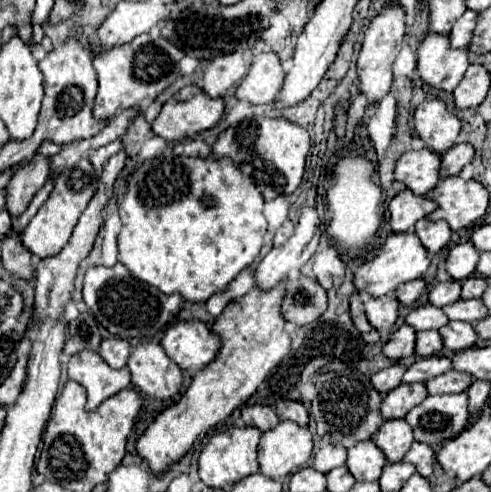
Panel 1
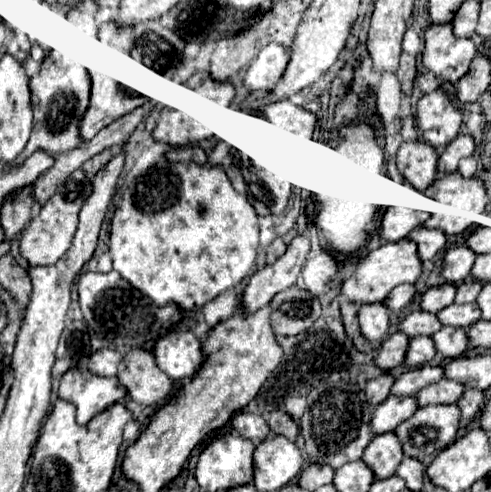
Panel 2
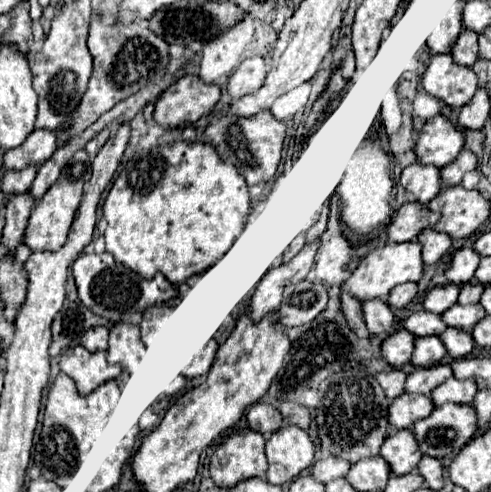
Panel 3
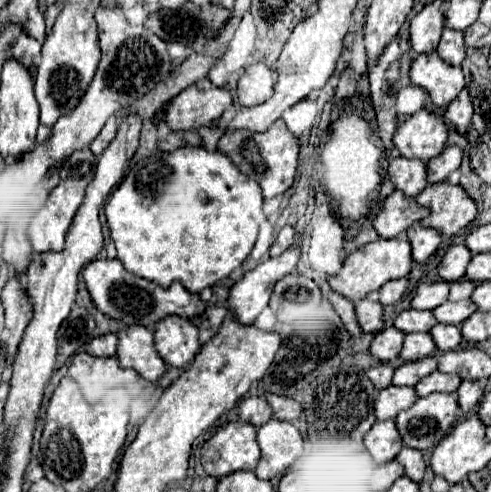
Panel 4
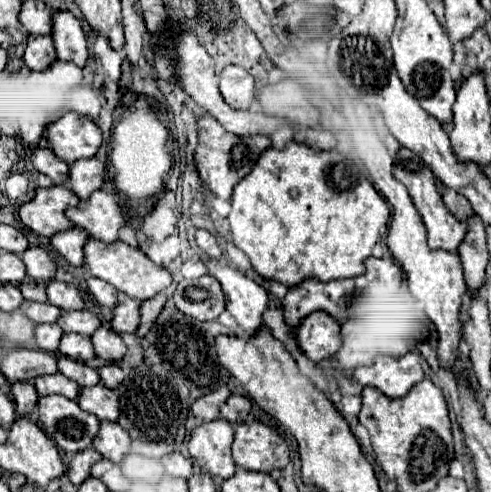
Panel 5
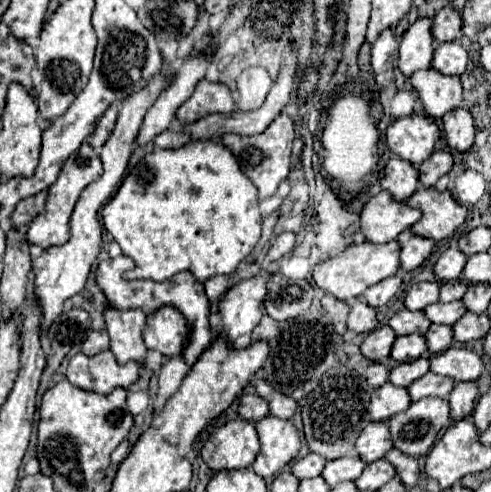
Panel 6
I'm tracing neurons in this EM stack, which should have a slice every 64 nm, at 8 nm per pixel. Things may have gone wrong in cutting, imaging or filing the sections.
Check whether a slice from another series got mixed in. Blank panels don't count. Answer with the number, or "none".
none

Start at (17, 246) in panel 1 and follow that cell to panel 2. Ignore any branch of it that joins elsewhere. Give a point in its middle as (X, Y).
(14, 279)

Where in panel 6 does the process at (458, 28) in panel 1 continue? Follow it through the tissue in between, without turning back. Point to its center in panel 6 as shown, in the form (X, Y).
(450, 59)

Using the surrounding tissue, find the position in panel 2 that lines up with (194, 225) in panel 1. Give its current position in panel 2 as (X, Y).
(189, 235)

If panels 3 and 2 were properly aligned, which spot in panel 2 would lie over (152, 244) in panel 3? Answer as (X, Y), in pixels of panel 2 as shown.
(163, 266)

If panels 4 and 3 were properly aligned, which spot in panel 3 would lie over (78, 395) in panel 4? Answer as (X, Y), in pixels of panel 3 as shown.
(71, 390)

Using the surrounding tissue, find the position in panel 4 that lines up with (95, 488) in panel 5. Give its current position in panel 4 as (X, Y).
(395, 488)

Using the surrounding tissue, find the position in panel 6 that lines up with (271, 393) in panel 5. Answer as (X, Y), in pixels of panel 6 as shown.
(219, 393)

